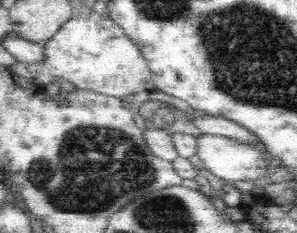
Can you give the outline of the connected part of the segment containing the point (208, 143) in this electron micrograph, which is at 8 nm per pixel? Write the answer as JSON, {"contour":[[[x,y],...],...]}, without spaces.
{"contour":[[[215,134],[197,136],[195,155],[203,163],[203,168],[232,184],[237,180],[257,180],[273,170],[271,160],[261,151],[249,144]]]}

